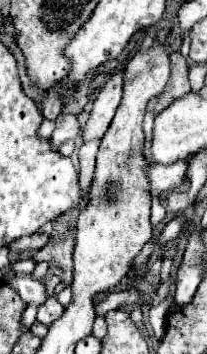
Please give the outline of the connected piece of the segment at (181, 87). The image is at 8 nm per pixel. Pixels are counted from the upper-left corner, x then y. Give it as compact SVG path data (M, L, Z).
M173 52L171 54L171 76L169 76L167 86L165 86L163 94L159 94L157 98L153 98L147 104L143 130L145 130L145 134L149 134L149 140L145 140L145 146L151 146L151 130L153 130L155 114L159 114L159 110L165 110L171 102L175 102L177 98L181 98L183 94L189 94L189 92L191 92L191 86L189 86L189 64L179 52Z

